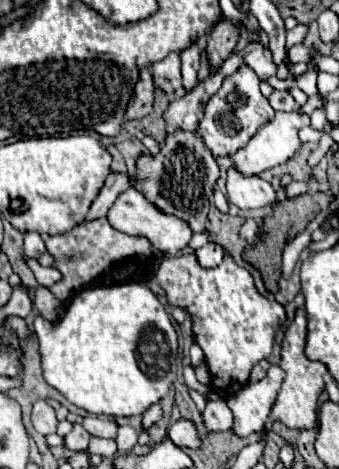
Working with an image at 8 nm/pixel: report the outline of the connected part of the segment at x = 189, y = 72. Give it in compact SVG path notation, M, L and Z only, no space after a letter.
M192 42L186 50L182 50L180 58L182 58L184 88L192 90L196 86L196 72L200 68L200 48L198 48L198 42Z

